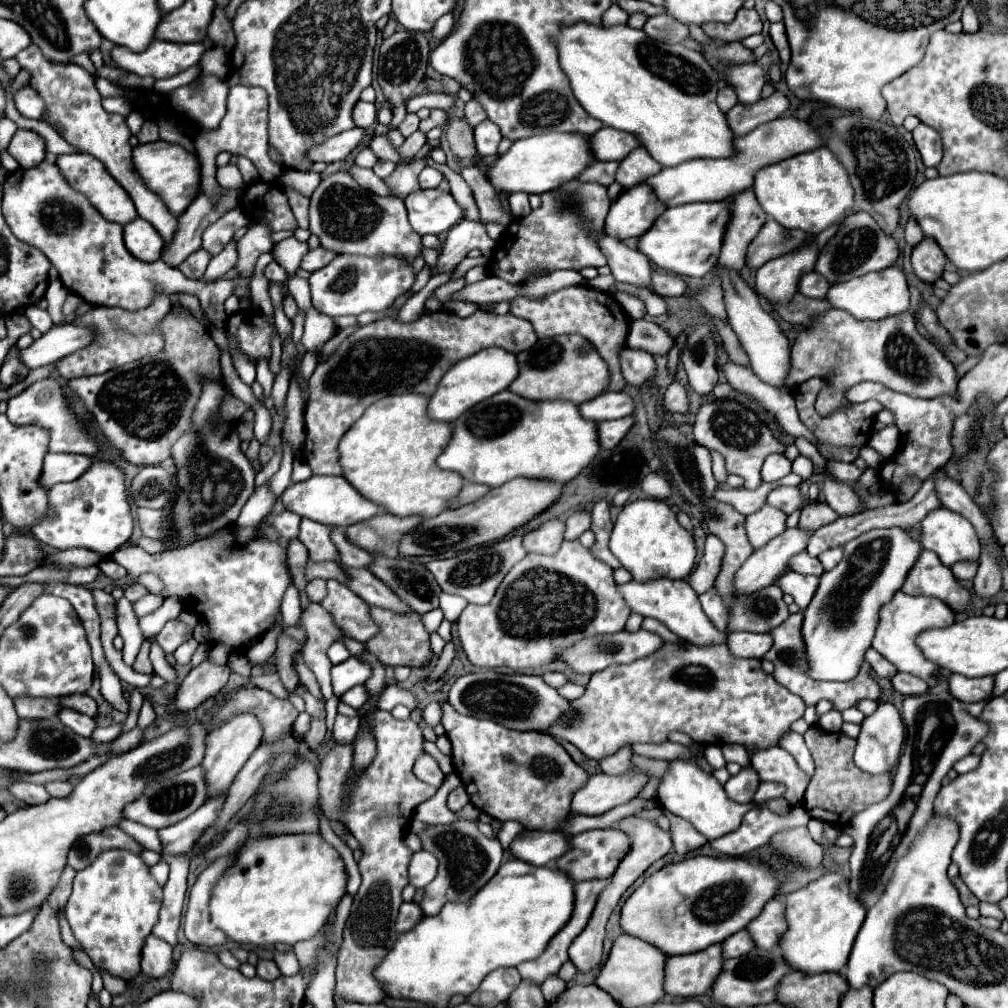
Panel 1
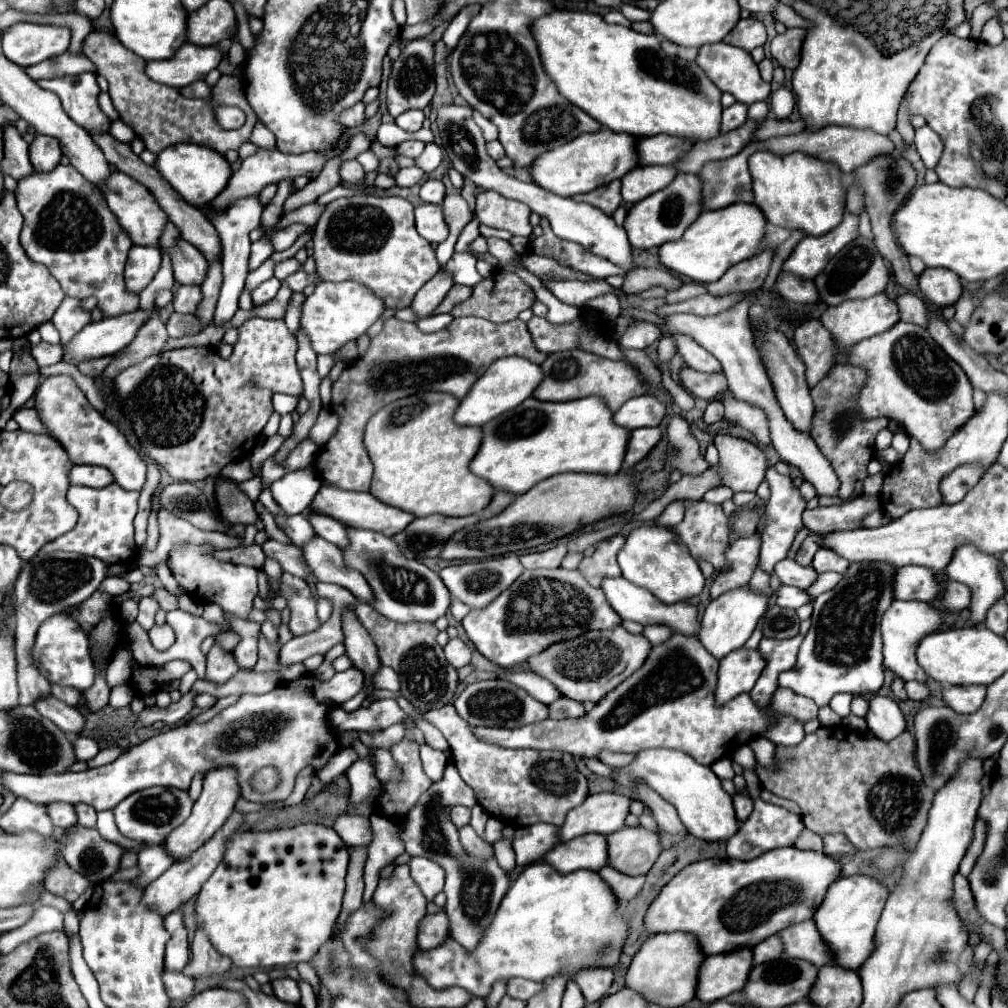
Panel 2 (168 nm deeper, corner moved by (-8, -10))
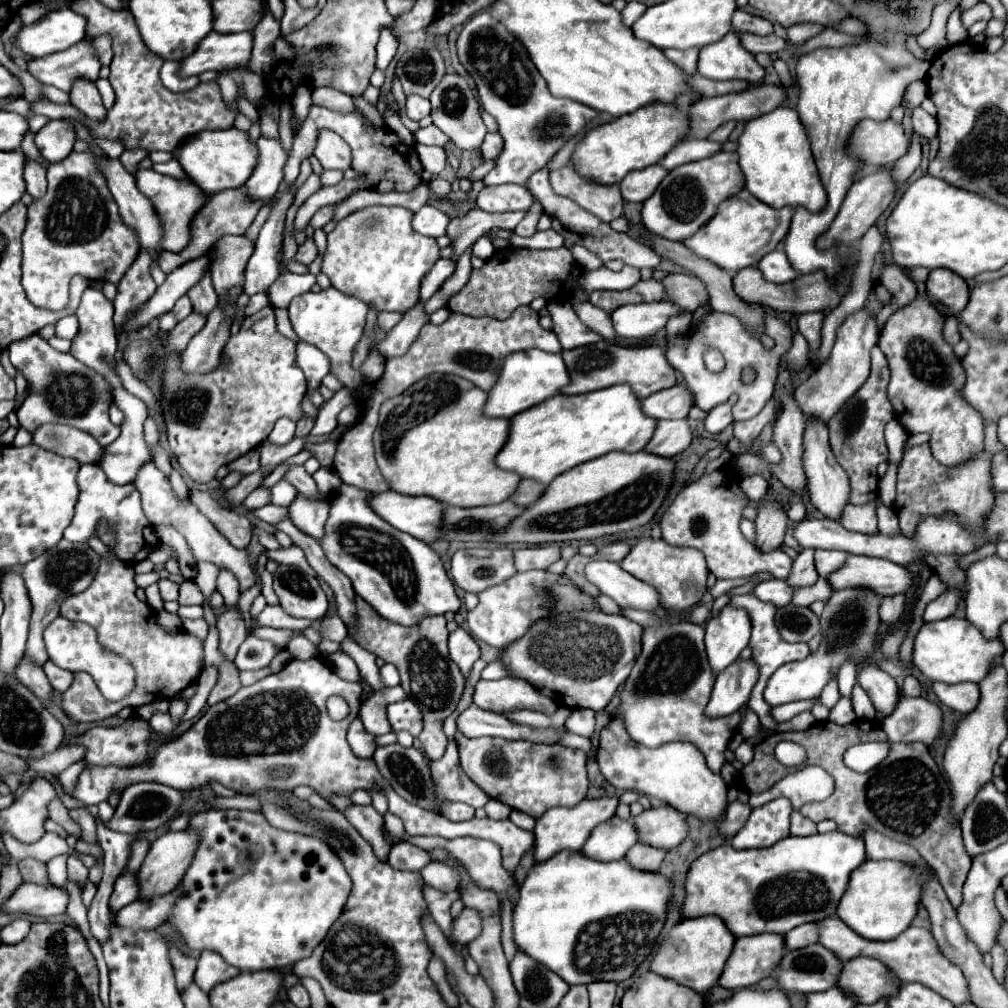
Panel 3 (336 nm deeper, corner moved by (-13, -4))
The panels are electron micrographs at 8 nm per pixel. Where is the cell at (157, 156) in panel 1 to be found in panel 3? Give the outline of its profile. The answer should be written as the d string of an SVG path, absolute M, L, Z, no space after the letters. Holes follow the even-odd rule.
M226 128L216 132L200 132L188 138L176 152L176 160L184 168L184 172L196 180L200 188L208 194L216 194L228 188L240 188L246 184L252 174L252 166L256 166L256 144L250 142L248 134L238 128Z

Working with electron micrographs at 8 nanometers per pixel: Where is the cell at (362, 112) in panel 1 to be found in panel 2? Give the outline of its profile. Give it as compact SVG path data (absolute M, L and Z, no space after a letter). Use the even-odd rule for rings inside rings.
M357 102L355 106L347 108L341 116L339 116L339 122L345 126L345 128L355 128L355 126L361 126L365 124L367 116L365 116L365 104L363 102Z

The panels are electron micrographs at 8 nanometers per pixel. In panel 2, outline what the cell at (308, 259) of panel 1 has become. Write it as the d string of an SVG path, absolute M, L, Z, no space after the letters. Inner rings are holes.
M299 270L299 272L295 272L295 274L291 274L291 276L287 276L287 284L289 284L289 288L293 290L293 292L303 292L303 288L307 286L307 284L317 284L321 278L319 278L319 274L317 272L313 272L313 274L307 274L305 270Z

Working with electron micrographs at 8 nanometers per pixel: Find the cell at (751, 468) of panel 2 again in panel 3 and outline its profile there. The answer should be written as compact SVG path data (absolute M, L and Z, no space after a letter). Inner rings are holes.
M754 474L754 476L746 476L742 478L742 490L746 492L746 496L752 500L752 502L758 502L766 492L768 492L768 480L760 474Z

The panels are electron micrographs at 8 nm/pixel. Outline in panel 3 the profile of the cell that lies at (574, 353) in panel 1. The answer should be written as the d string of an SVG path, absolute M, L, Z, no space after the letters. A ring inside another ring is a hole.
M600 340L590 346L566 350L562 352L562 358L572 378L572 382L562 390L564 394L586 394L626 382L638 398L646 398L658 390L672 388L678 382L676 370L668 364L660 346L620 346L612 340Z

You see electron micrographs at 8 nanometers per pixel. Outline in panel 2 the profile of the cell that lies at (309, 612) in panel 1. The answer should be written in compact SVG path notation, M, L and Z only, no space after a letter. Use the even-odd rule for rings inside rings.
M285 572L281 576L279 594L287 598L287 606L291 608L289 630L293 636L309 634L311 630L317 630L321 626L321 622L317 618L315 598L311 596L309 584L303 578L295 578Z

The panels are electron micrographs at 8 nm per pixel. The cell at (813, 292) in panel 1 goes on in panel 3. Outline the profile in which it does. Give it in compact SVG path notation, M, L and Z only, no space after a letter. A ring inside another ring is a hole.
M770 252L766 254L760 264L758 264L762 276L768 280L768 282L776 282L776 284L782 284L782 282L792 282L794 278L794 270L786 258L784 252Z

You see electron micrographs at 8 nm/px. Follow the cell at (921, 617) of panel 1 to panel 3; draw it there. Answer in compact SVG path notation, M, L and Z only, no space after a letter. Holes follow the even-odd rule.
M896 594L896 596L886 596L882 598L880 604L880 620L886 626L896 626L904 608L907 608L907 596L905 594Z

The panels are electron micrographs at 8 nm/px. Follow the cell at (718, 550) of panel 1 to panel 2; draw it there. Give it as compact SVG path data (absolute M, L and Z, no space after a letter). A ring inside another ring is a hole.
M757 534L749 538L737 538L729 548L725 550L725 568L715 574L715 580L711 584L711 598L717 598L729 590L741 588L751 580L751 574L757 566L759 558L759 546L761 540Z

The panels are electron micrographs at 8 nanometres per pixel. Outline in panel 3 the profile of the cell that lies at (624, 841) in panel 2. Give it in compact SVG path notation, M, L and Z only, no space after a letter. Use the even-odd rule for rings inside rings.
M668 806L644 810L642 814L634 816L634 824L638 828L640 842L664 850L678 846L688 834L686 816Z

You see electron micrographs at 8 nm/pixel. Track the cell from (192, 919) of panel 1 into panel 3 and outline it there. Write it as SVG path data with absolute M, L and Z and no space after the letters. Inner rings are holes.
M202 952L202 956L198 958L198 968L194 974L194 982L208 994L216 984L226 982L234 976L238 976L240 970L226 964L218 954L214 952Z

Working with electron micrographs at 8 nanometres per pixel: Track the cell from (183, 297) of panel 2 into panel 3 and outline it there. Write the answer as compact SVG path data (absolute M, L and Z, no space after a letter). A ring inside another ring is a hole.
M182 296L182 298L176 302L176 306L172 308L172 314L174 314L174 318L176 318L178 322L184 320L190 312L192 312L192 302L190 302L188 296Z

